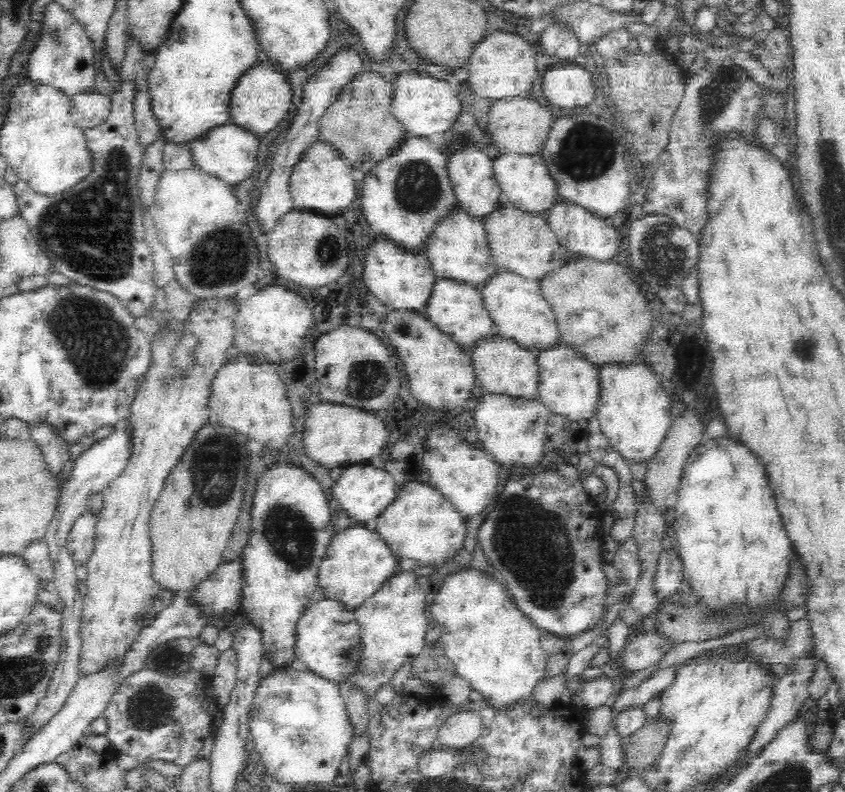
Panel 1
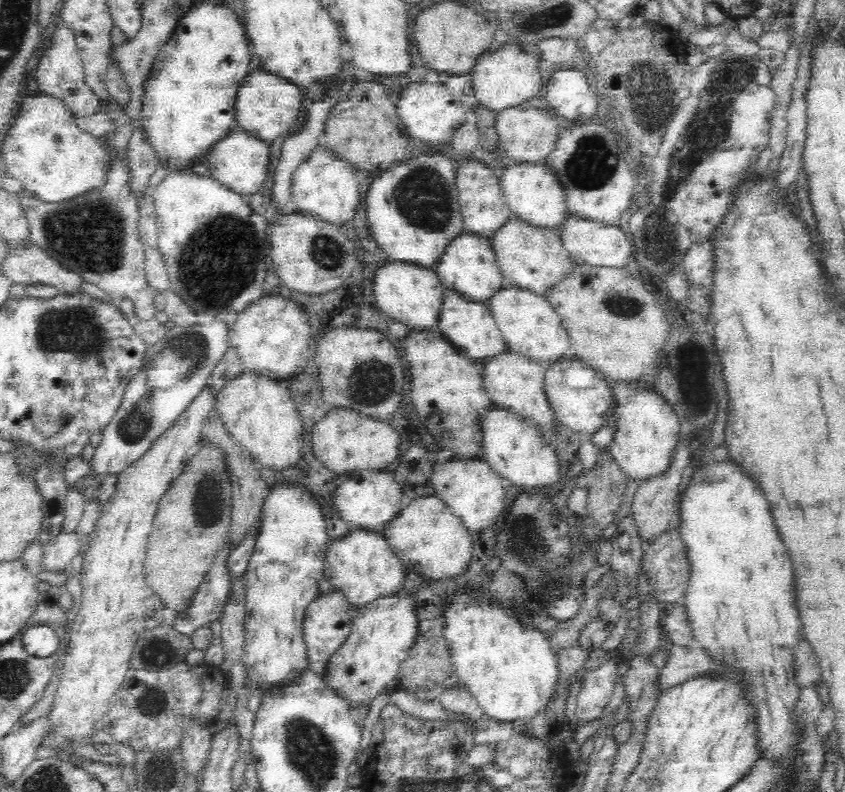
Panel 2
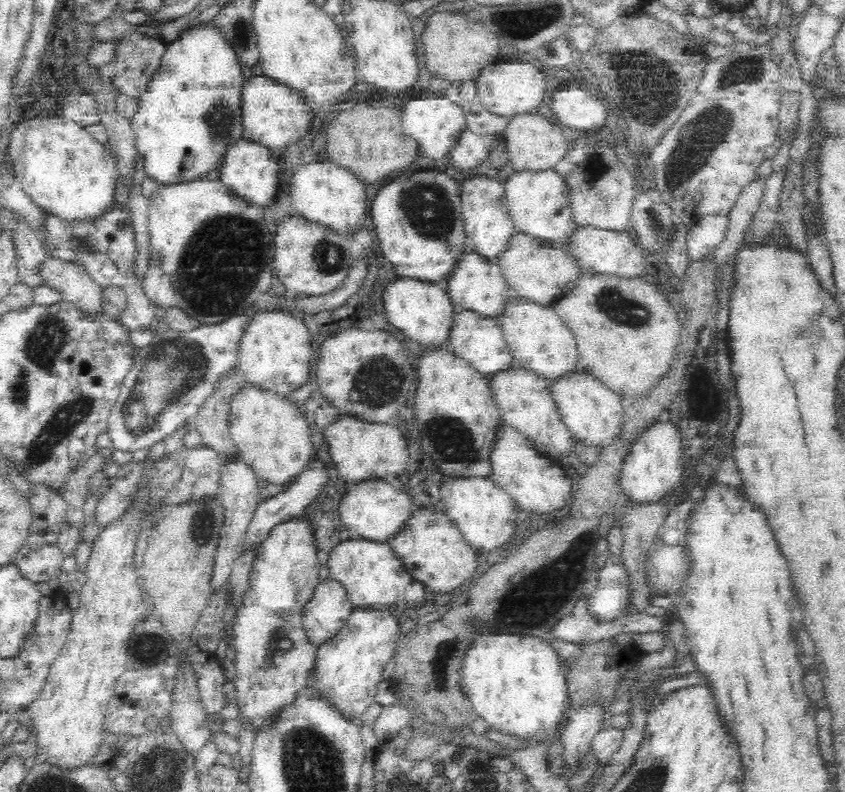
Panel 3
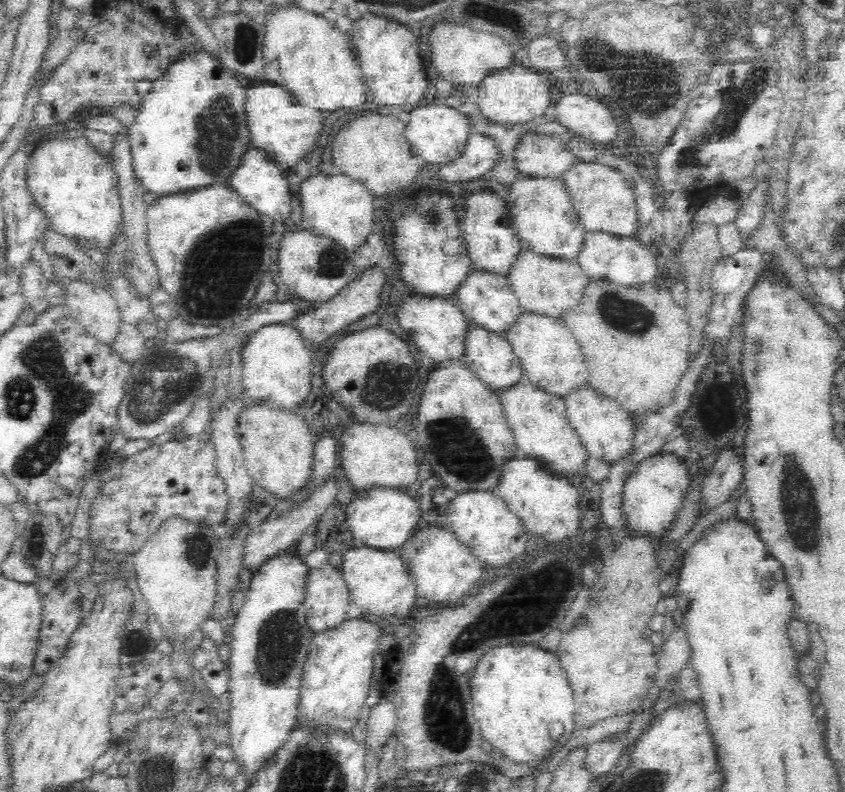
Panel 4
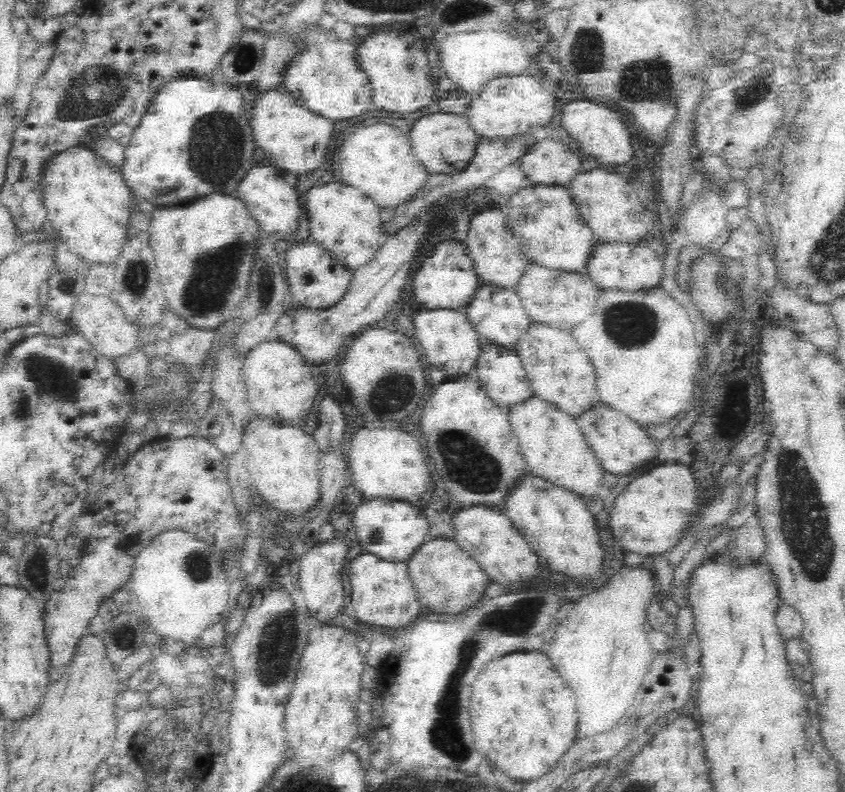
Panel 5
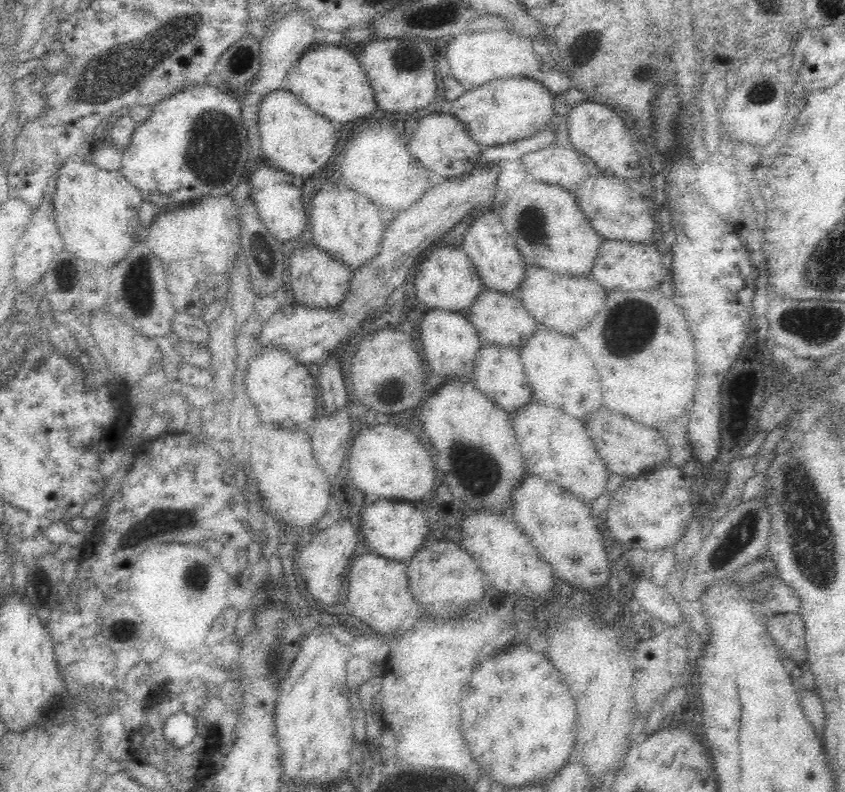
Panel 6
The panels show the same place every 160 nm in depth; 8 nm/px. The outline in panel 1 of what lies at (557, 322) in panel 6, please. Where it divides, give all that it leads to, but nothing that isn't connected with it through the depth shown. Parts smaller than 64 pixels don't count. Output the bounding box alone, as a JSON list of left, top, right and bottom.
[483,195,567,282]

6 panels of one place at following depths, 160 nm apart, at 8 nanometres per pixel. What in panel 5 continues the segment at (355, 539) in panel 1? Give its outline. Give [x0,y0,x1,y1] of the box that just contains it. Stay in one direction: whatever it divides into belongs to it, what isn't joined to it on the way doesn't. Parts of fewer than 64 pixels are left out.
[345,550,422,629]

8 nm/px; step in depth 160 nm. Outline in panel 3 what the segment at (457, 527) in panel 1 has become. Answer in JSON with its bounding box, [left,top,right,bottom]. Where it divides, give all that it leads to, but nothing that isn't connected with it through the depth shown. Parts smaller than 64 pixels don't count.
[389,509,476,594]

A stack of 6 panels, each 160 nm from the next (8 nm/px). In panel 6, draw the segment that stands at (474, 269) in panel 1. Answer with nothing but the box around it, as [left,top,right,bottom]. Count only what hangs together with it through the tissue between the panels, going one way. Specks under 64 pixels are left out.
[465,286,539,349]

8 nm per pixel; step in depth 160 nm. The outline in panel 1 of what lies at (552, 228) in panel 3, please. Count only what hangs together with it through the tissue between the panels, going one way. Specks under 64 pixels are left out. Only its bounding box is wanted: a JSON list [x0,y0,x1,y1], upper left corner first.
[493,154,560,217]

